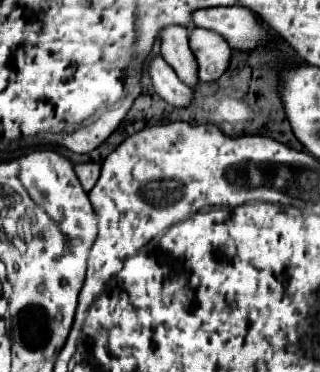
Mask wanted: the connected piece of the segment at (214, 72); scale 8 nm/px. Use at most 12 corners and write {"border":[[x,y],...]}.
{"border":[[197,27],[191,51],[201,81],[217,81],[233,51],[221,35]]}

